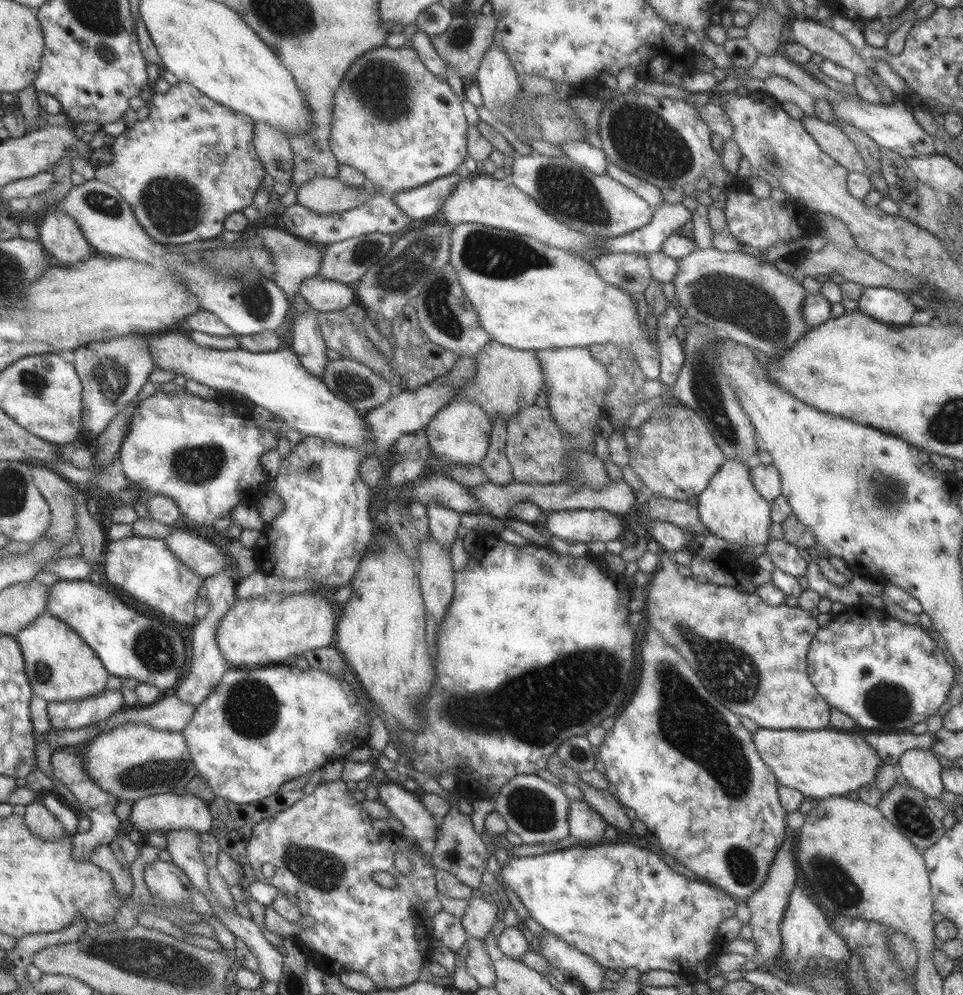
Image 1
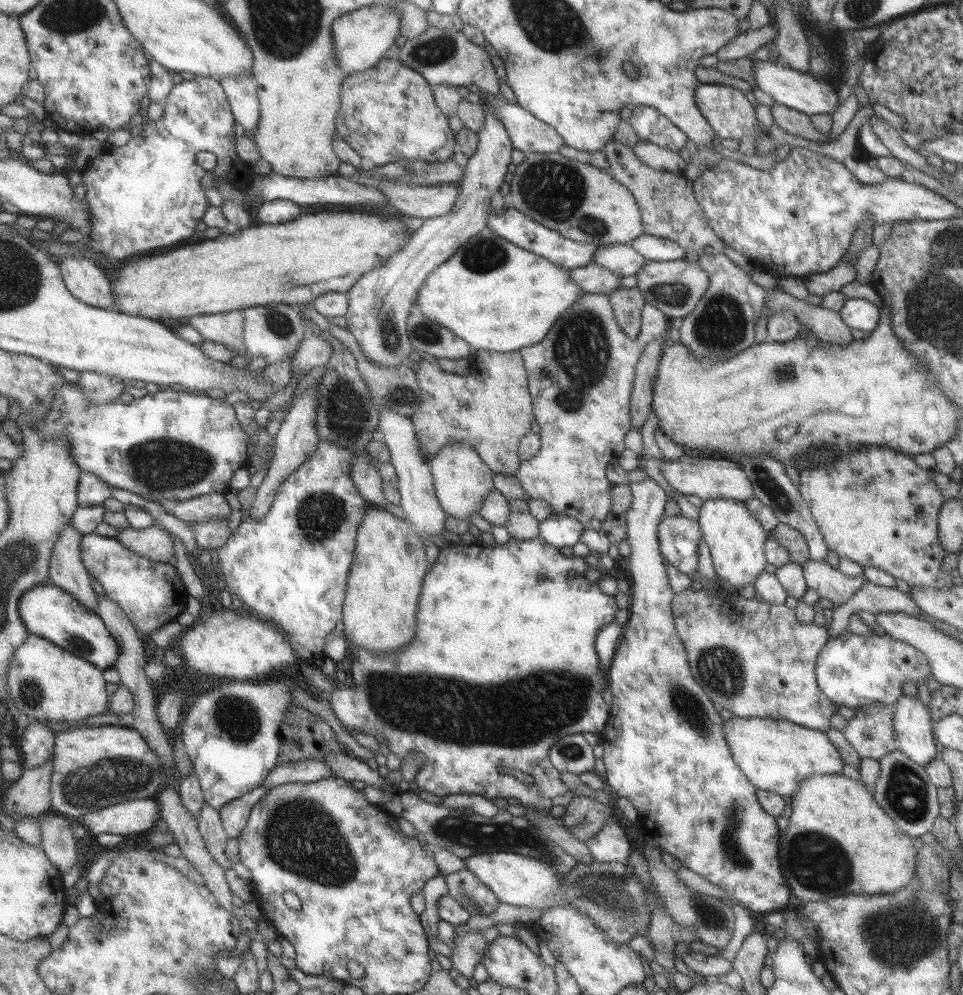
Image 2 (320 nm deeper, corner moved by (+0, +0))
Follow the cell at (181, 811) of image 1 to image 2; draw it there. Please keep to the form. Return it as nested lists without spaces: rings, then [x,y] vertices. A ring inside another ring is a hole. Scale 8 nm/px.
[[[155,798],[127,800],[84,814],[81,824],[89,835],[135,834],[160,826]]]

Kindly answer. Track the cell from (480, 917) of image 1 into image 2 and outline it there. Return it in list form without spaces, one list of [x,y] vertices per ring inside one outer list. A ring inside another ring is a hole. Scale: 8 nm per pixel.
[[[468,930],[455,937],[454,946],[448,956],[452,967],[465,978],[470,979],[475,964],[480,962],[489,942],[481,937],[481,930]]]

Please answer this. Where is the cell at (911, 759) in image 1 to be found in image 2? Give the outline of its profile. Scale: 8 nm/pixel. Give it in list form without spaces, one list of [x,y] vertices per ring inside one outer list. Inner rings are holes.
[[[899,695],[892,707],[897,750],[917,766],[924,767],[938,756],[938,747],[931,732],[930,717],[919,697]]]

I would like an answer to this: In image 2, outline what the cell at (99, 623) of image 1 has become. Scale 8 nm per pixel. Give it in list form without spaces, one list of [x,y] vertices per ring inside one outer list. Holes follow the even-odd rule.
[[[48,583],[32,585],[18,598],[17,610],[28,633],[44,638],[61,650],[79,656],[101,670],[113,667],[118,655],[118,646],[111,638],[104,623],[101,622],[96,612],[87,610],[59,587]]]

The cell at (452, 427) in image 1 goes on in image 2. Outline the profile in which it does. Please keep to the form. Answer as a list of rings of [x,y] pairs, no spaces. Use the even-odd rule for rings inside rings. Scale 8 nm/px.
[[[446,444],[426,463],[430,466],[436,500],[445,514],[451,518],[468,522],[469,517],[480,510],[483,498],[494,489],[492,472],[468,444]]]

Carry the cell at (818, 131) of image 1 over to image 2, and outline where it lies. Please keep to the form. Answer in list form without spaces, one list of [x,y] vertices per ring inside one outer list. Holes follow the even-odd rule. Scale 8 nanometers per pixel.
[[[773,103],[770,107],[772,121],[776,126],[796,136],[807,139],[808,141],[827,142],[828,134],[821,134],[810,121],[810,117],[802,112],[787,108],[779,103]]]

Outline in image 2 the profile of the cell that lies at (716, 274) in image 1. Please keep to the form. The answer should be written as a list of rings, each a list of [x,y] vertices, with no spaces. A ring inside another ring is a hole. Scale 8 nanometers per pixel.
[[[684,259],[668,262],[647,261],[635,272],[635,288],[643,296],[644,303],[661,310],[668,318],[682,320],[702,298],[704,290],[709,286],[709,279],[705,270],[699,267],[698,262],[689,263]]]

